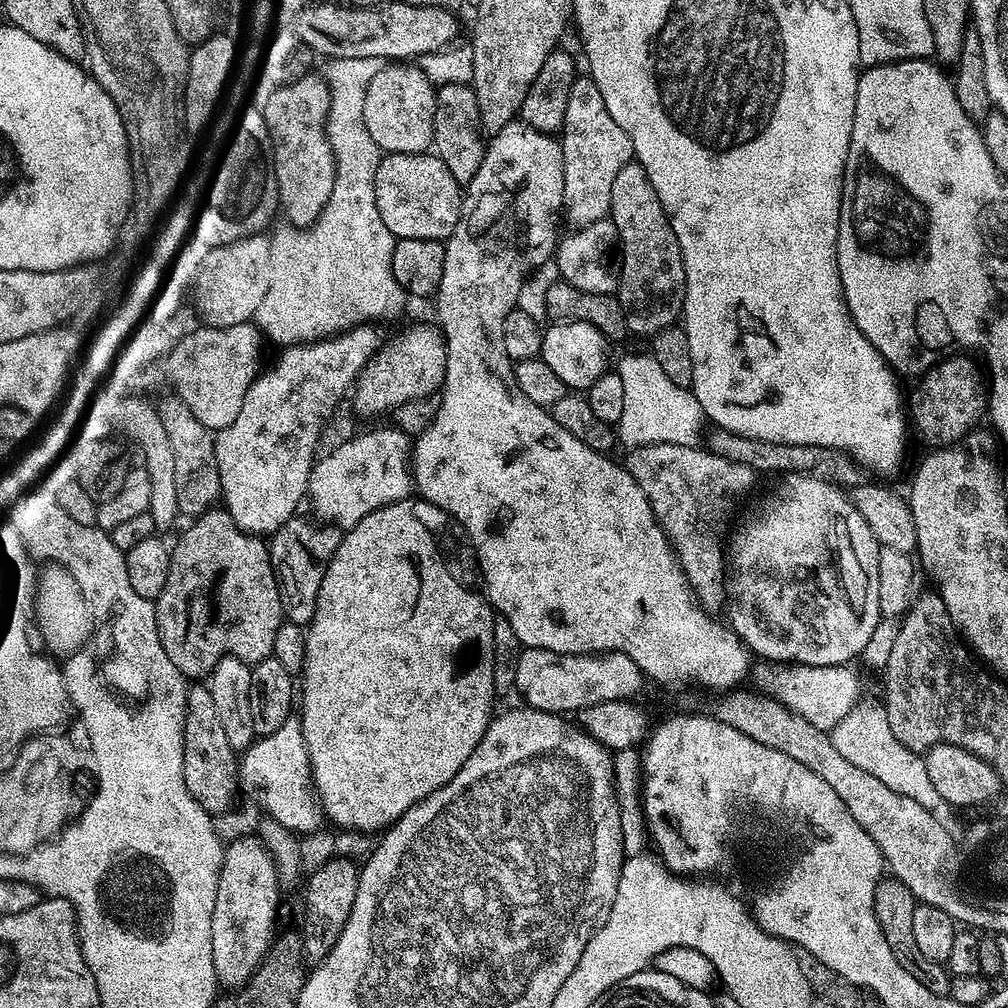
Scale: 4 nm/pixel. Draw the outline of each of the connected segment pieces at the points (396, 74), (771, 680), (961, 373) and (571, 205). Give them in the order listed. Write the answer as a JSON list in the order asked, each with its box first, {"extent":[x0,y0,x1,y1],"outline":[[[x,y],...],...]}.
[{"extent":[366,66,437,154],"outline":[[[408,66],[381,72],[366,100],[368,132],[377,148],[388,154],[423,153],[436,135],[437,89],[419,67],[404,67]]]},{"extent":[751,661,861,732],"outline":[[[759,661],[753,665],[751,679],[762,686],[773,699],[812,726],[830,732],[861,699],[860,684],[849,665],[810,666],[788,662]]]},{"extent":[906,354,986,449],"outline":[[[953,354],[947,358],[941,358],[919,377],[916,389],[912,397],[906,400],[906,416],[910,421],[911,431],[924,444],[929,444],[929,449],[947,448],[949,444],[957,444],[962,437],[977,427],[976,419],[983,417],[986,412],[986,380],[976,369],[977,361],[968,354]]]},{"extent":[559,75,633,229],"outline":[[[577,75],[570,90],[569,105],[562,135],[559,137],[562,158],[564,159],[564,206],[563,215],[572,223],[573,229],[590,226],[590,222],[605,219],[610,213],[610,190],[614,186],[614,178],[618,178],[618,170],[622,166],[633,163],[632,143],[610,118],[610,110],[606,110],[606,102],[602,102],[602,90],[592,80],[591,75]]]}]

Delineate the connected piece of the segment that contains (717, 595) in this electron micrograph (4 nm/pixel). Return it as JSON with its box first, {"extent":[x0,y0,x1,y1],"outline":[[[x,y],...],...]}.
{"extent":[626,446,758,610],"outline":[[[641,446],[627,453],[626,467],[628,473],[642,486],[642,494],[650,502],[656,520],[672,543],[672,549],[680,563],[680,569],[692,587],[697,600],[709,610],[723,609],[726,604],[726,537],[730,532],[728,519],[736,508],[736,503],[752,488],[758,479],[758,473],[748,465],[727,461],[718,454],[709,452],[704,446],[694,448],[677,448]]]}

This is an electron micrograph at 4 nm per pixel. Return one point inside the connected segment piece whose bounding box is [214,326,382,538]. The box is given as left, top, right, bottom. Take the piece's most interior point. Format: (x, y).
(265, 458)

